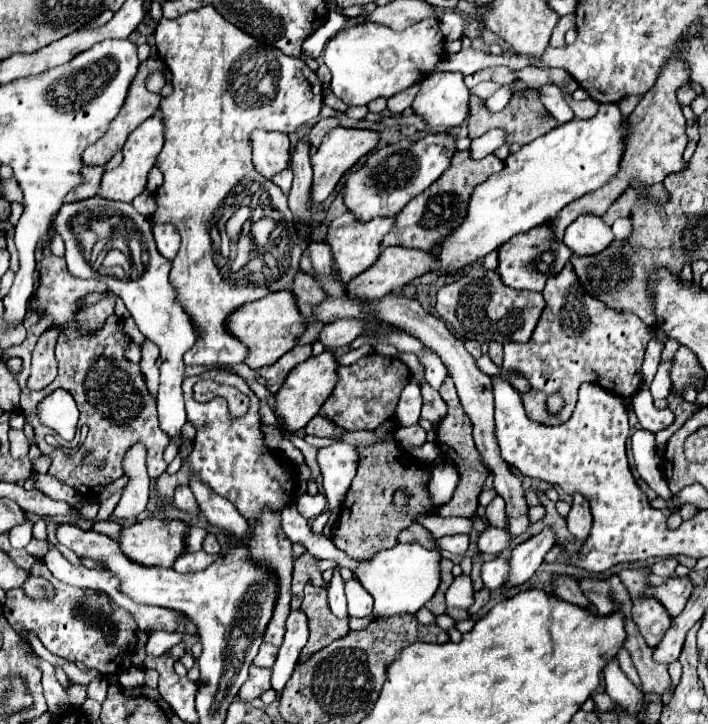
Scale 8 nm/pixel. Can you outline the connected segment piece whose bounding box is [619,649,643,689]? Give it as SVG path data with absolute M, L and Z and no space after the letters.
M621 649L619 653L621 653L621 655L619 655L619 667L621 667L621 671L635 683L637 689L643 689L643 683L641 683L639 675L637 675L637 669L635 669L635 665L633 665L633 661L631 661L631 657L629 657L629 653L627 653L627 649Z

